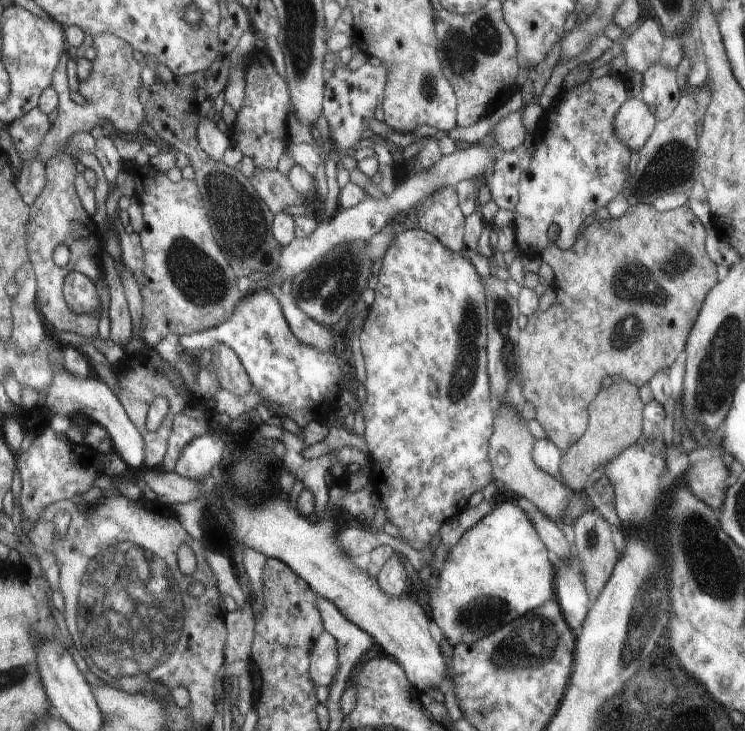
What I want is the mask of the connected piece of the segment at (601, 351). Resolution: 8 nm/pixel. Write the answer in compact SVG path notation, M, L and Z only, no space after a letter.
M637 204L637 206L629 206L629 210L619 216L619 218L605 218L605 220L589 220L583 228L583 236L577 238L577 242L563 250L557 244L549 244L539 256L543 262L547 262L555 274L555 284L557 284L557 300L555 304L541 312L533 312L527 318L527 326L521 330L519 340L517 340L517 356L519 356L519 376L521 376L521 384L527 392L527 400L535 406L535 420L541 424L541 428L547 432L547 438L557 444L557 448L567 450L573 444L577 444L577 440L581 440L581 436L585 434L585 430L589 428L589 404L595 400L595 396L601 392L601 380L605 376L613 376L617 374L621 380L629 380L635 386L643 386L649 384L649 380L663 368L669 368L679 354L685 350L687 346L687 338L689 332L699 316L699 310L709 294L709 290L717 284L717 262L711 260L711 256L707 254L707 230L701 224L701 220L697 218L697 214L693 214L693 210L689 206L681 206L675 210L667 210L667 212L657 212L657 208L653 204Z

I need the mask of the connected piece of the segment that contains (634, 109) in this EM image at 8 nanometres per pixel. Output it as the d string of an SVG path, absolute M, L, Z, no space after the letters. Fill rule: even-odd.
M629 98L613 118L613 134L631 150L639 152L655 130L655 110L641 98Z

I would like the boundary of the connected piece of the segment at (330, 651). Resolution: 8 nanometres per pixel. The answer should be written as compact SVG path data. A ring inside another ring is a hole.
M321 632L315 640L315 648L311 654L311 678L319 686L329 686L335 672L339 668L339 654L337 654L337 640L329 632Z

